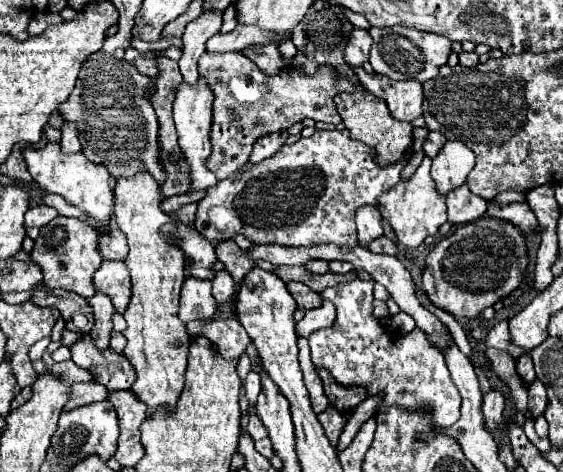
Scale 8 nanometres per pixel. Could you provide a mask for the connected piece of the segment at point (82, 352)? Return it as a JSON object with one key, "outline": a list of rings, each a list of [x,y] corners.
{"outline":[[[87,333],[69,349],[75,365],[95,373],[95,381],[103,383],[109,391],[131,389],[135,381],[135,371],[131,369],[123,353],[115,353],[111,347],[97,349],[95,341]]]}

